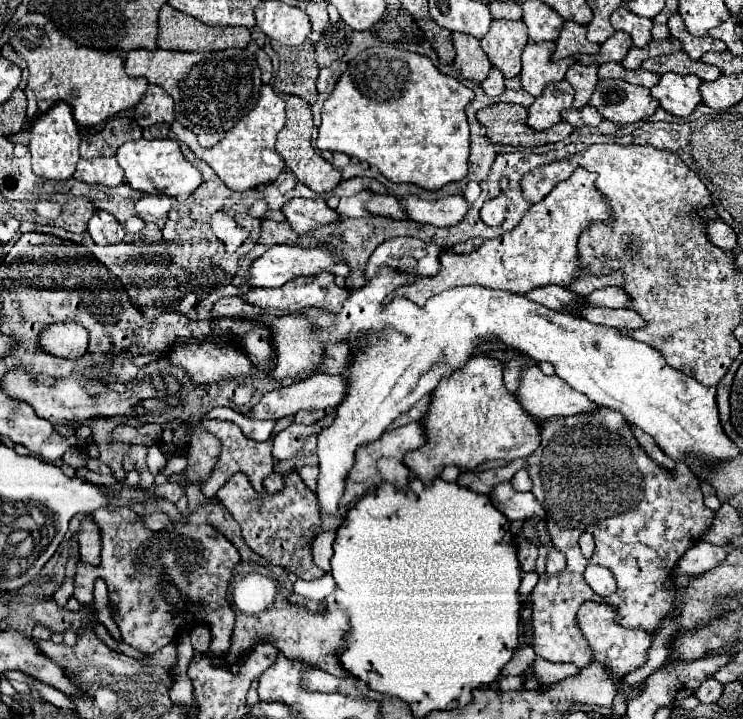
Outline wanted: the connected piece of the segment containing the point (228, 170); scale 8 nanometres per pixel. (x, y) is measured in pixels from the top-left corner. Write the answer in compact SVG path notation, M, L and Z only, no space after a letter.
M263 85L261 87L261 97L259 97L257 105L253 107L253 111L247 117L243 117L231 131L227 131L225 139L219 141L215 147L211 147L211 149L199 147L197 137L189 129L185 129L181 123L177 123L177 121L171 125L171 131L175 133L175 137L179 141L187 143L189 149L199 159L203 159L219 175L219 179L229 189L233 189L233 191L247 191L247 189L255 189L257 185L271 183L285 169L285 161L275 151L277 133L283 129L283 125L285 125L285 103L271 89L271 85Z

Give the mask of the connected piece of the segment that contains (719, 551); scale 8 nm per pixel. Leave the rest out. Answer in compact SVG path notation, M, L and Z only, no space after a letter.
M699 541L697 545L693 545L691 549L685 551L685 555L677 561L673 575L703 575L705 571L709 571L711 567L717 567L723 559L727 557L727 547L719 547L707 541Z

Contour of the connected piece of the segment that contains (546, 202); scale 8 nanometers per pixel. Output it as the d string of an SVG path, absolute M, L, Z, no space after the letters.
M577 167L569 179L559 181L545 199L535 203L513 231L485 241L469 255L455 255L451 251L441 253L441 271L435 277L425 277L421 283L403 287L395 295L405 295L413 303L425 305L425 299L457 285L481 285L511 293L527 293L551 283L569 287L575 279L591 275L591 271L579 263L579 235L591 223L611 223L609 201L597 191L595 179L595 173Z

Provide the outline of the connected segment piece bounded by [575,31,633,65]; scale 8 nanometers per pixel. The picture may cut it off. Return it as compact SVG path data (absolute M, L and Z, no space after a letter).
M615 31L615 35L611 35L611 39L607 39L603 45L601 45L601 51L597 55L575 55L575 59L579 59L581 63L589 65L589 63L607 63L607 61L623 61L623 57L627 55L629 47L631 47L631 37L629 33L623 33L623 31Z

